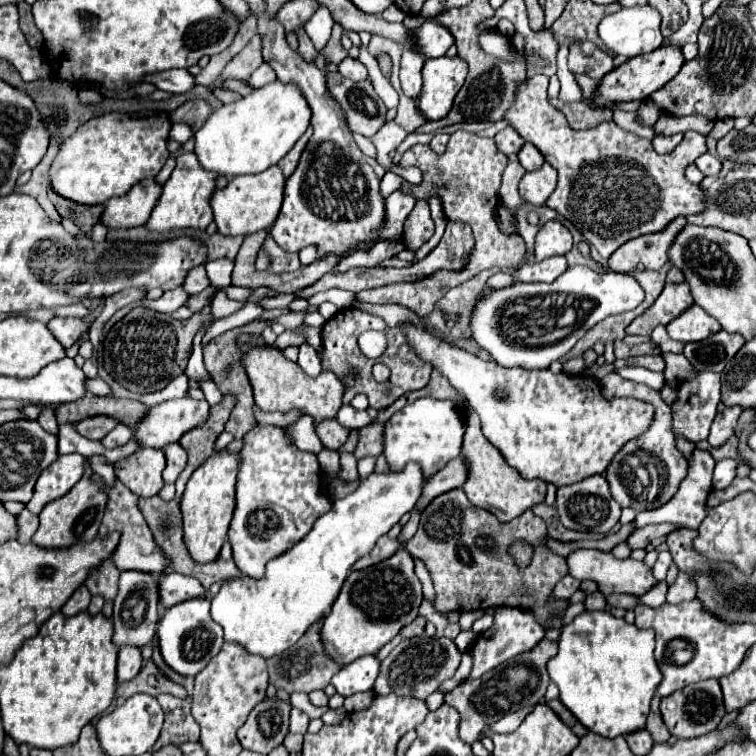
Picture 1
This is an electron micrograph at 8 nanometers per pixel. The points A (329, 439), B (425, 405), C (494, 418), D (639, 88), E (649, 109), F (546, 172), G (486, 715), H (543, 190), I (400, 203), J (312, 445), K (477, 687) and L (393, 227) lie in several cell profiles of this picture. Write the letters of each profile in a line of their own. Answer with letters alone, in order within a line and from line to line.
A
B
C
D
E
F H
G K
I L
J

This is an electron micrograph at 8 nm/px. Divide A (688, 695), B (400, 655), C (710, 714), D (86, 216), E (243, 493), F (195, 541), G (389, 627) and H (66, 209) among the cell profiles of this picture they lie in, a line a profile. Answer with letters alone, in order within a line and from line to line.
A C
B
D H
E
F
G

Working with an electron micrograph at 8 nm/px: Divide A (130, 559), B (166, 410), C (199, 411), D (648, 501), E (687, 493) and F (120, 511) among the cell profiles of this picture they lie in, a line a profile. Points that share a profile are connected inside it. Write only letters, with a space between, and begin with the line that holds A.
A F
B C
D
E

